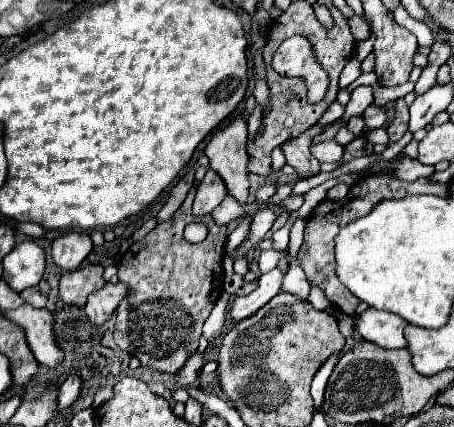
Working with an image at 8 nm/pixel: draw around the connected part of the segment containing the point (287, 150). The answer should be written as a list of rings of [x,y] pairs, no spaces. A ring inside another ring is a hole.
[[[316,126],[316,128],[312,128],[312,130],[306,130],[306,132],[300,134],[298,138],[292,138],[292,140],[288,140],[288,142],[284,142],[284,144],[280,146],[282,152],[284,152],[284,156],[286,156],[286,162],[288,162],[290,166],[294,166],[296,172],[306,172],[306,170],[310,170],[310,172],[314,172],[314,174],[320,172],[318,160],[314,160],[314,156],[310,156],[310,144],[312,144],[312,140],[314,140],[318,134],[322,134],[322,132],[324,132],[324,130],[322,130],[320,126]]]

